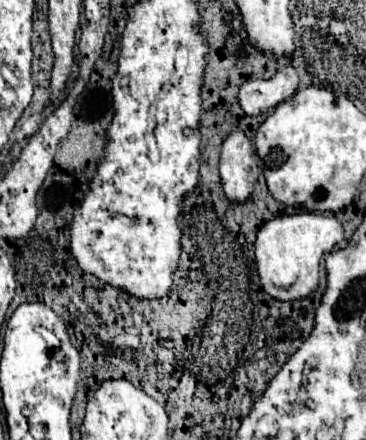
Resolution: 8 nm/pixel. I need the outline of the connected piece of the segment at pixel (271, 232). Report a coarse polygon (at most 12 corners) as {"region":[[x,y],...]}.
{"region":[[331,214],[269,220],[257,234],[261,288],[283,302],[319,288],[345,240]]}

